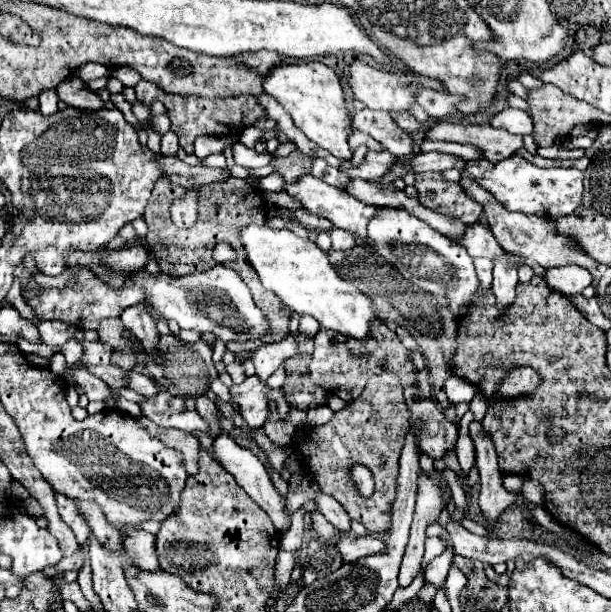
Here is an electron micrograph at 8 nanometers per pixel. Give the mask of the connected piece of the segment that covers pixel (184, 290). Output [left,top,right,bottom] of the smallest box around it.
[26,266,268,340]

